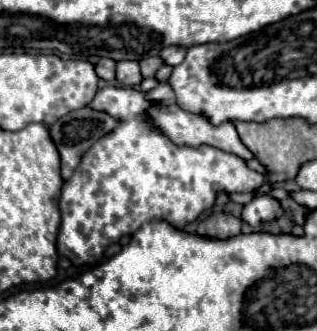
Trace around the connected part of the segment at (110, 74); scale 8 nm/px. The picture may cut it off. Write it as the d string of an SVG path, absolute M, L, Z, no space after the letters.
M101 58L99 64L95 66L97 76L103 78L103 80L107 80L107 82L113 82L113 80L115 80L115 64L117 64L117 62L111 60L111 58Z

